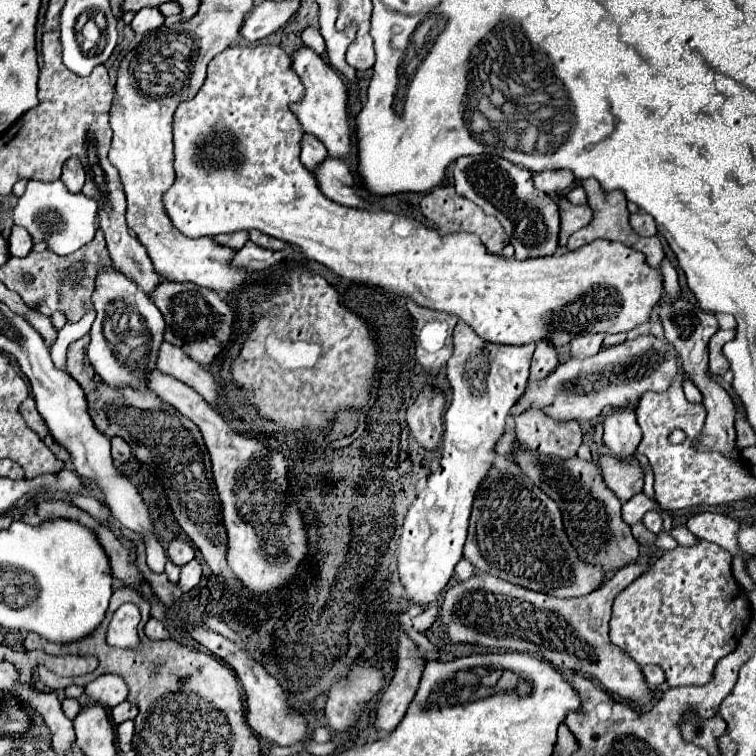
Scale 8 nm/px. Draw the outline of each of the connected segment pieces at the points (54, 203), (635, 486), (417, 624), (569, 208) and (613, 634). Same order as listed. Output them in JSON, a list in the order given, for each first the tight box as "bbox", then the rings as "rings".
[{"bbox":[12,179,100,255],"rings":[[[30,179],[24,195],[12,209],[12,217],[14,225],[24,227],[34,243],[44,241],[48,245],[48,251],[56,255],[66,255],[74,253],[94,239],[98,231],[98,209],[100,207],[94,199],[88,199],[84,193],[70,193],[60,179],[52,183]]]},{"bbox":[599,453,644,503],"rings":[[[606,453],[600,456],[599,464],[606,486],[622,503],[643,490],[644,469],[636,459],[629,462]]]},{"bbox":[412,605,438,631],"rings":[[[430,605],[426,611],[422,611],[418,617],[412,619],[412,627],[416,631],[426,631],[426,629],[432,627],[436,617],[438,617],[438,605]]]},{"bbox":[558,195,592,253],"rings":[[[564,195],[558,199],[558,211],[560,211],[560,223],[562,223],[560,225],[560,249],[564,253],[568,237],[592,221],[592,211],[588,205],[572,205]]]},{"bbox":[610,539,752,687],"rings":[[[698,539],[692,547],[678,545],[676,549],[666,551],[650,571],[616,595],[610,617],[610,641],[626,651],[626,655],[640,667],[658,665],[670,687],[706,685],[712,679],[718,659],[734,651],[734,645],[752,617],[750,603],[742,601],[742,595],[742,587],[732,575],[732,555],[726,549],[704,539]]]}]

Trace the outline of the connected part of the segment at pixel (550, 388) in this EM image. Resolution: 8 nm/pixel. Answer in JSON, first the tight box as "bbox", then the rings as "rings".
{"bbox":[510,335,680,421],"rings":[[[640,335],[632,341],[608,347],[588,359],[570,357],[544,379],[530,381],[522,397],[514,403],[510,415],[516,417],[536,407],[556,421],[558,419],[590,421],[596,419],[602,407],[606,405],[636,407],[644,391],[666,391],[678,373],[680,373],[678,355],[674,355],[672,347],[668,347],[662,339],[656,339],[652,335]]]}

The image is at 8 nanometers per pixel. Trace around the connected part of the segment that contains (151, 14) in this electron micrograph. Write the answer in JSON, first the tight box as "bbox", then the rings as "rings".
{"bbox":[130,7,164,33],"rings":[[[144,7],[134,15],[130,27],[134,33],[146,33],[146,31],[158,29],[162,23],[164,23],[164,17],[158,7]]]}

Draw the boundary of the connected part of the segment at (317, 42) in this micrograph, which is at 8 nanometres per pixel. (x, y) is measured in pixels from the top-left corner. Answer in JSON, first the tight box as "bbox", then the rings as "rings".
{"bbox":[302,27,324,53],"rings":[[[306,27],[302,31],[302,43],[306,47],[312,47],[316,53],[324,53],[324,39],[316,27]]]}

